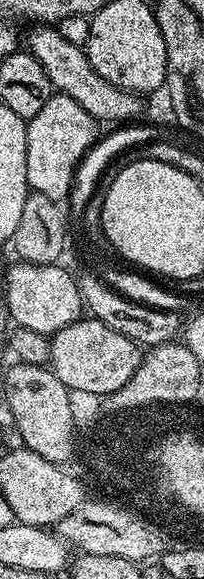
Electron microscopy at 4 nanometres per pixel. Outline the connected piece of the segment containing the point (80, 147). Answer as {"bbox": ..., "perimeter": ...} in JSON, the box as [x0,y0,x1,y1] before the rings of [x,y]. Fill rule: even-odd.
{"bbox":[26,93,100,204],"perimeter":[[[51,93],[44,109],[26,124],[26,172],[33,193],[44,193],[52,201],[65,204],[80,161],[100,138],[100,124],[72,97]],[[99,130],[99,131],[98,131]]]}

